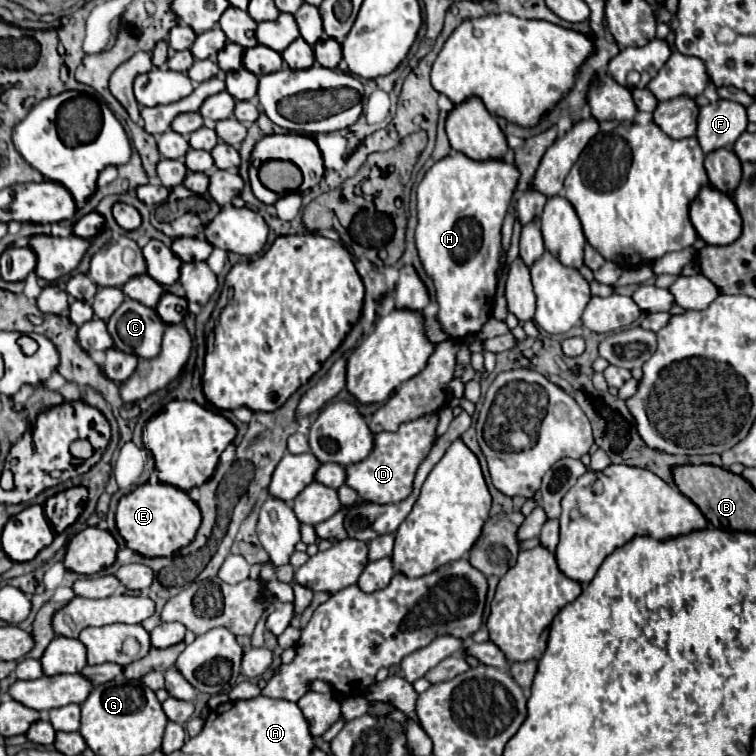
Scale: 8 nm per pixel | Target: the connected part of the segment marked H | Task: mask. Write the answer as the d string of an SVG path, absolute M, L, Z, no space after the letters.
M452 151L450 157L434 163L418 185L418 225L414 245L424 271L434 281L438 301L438 323L444 333L456 341L476 335L492 315L496 293L496 271L502 257L502 221L508 211L512 193L518 183L518 169L506 161L472 161L466 155Z

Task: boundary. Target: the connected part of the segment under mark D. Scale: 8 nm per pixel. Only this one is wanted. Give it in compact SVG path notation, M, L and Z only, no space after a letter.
M430 413L414 421L406 421L397 432L382 432L375 435L375 447L371 454L354 465L346 467L346 485L352 487L364 501L374 503L400 503L412 493L412 481L418 465L428 457L432 445L436 443L438 415Z

